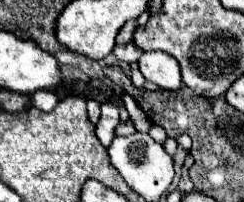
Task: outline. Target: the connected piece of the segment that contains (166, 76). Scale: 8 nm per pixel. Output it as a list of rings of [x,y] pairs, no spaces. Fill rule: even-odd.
[[[162,51],[142,53],[142,57],[138,59],[138,69],[146,81],[152,81],[160,89],[176,91],[182,85],[180,65],[168,53],[162,53]]]

